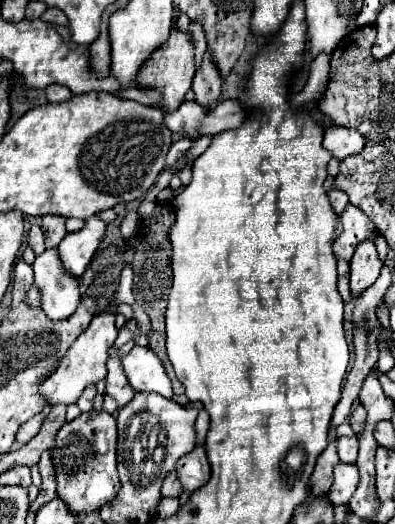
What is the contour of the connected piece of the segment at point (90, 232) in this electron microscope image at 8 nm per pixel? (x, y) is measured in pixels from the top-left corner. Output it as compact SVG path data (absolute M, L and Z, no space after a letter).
M97 216L87 218L85 226L77 232L67 234L57 250L63 268L73 276L79 278L85 272L85 266L89 266L89 258L99 250L99 244L105 236L105 222Z

